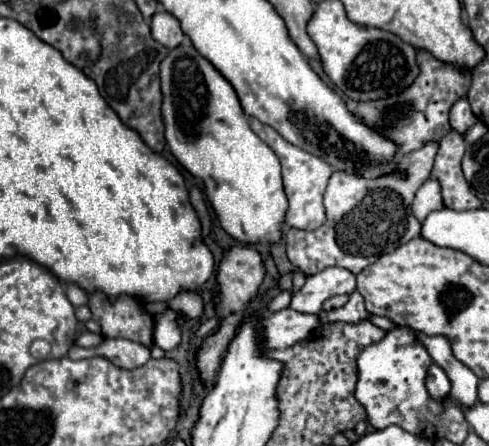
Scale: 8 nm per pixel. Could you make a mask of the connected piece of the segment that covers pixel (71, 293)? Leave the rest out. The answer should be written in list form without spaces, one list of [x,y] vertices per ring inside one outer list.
[[[69,284],[69,286],[67,286],[67,298],[69,298],[69,302],[71,302],[73,306],[83,306],[83,304],[87,304],[87,294],[85,294],[79,286],[75,286],[75,284]]]

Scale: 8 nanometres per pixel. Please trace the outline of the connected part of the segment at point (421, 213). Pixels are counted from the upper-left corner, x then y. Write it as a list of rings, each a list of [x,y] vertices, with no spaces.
[[[429,178],[419,190],[417,196],[413,200],[413,214],[417,216],[417,220],[425,220],[427,214],[441,210],[443,208],[443,198],[441,198],[441,188],[439,182],[435,178]]]

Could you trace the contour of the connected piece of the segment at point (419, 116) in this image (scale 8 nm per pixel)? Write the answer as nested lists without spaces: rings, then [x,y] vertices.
[[[425,50],[417,52],[417,64],[419,64],[419,76],[411,86],[407,86],[395,96],[359,102],[353,110],[353,114],[359,120],[363,120],[363,124],[379,132],[383,138],[391,140],[399,148],[399,154],[409,154],[413,150],[419,150],[423,148],[423,144],[427,144],[427,140],[439,142],[447,132],[451,132],[449,110],[459,98],[467,94],[471,86],[469,72],[461,72],[451,64],[443,64]]]

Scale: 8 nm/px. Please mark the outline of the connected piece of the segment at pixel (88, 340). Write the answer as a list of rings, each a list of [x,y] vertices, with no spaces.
[[[85,332],[85,334],[81,334],[81,336],[77,336],[77,346],[83,346],[83,348],[91,348],[91,346],[97,346],[99,342],[103,340],[103,336],[99,336],[99,334],[93,334],[93,332]]]

